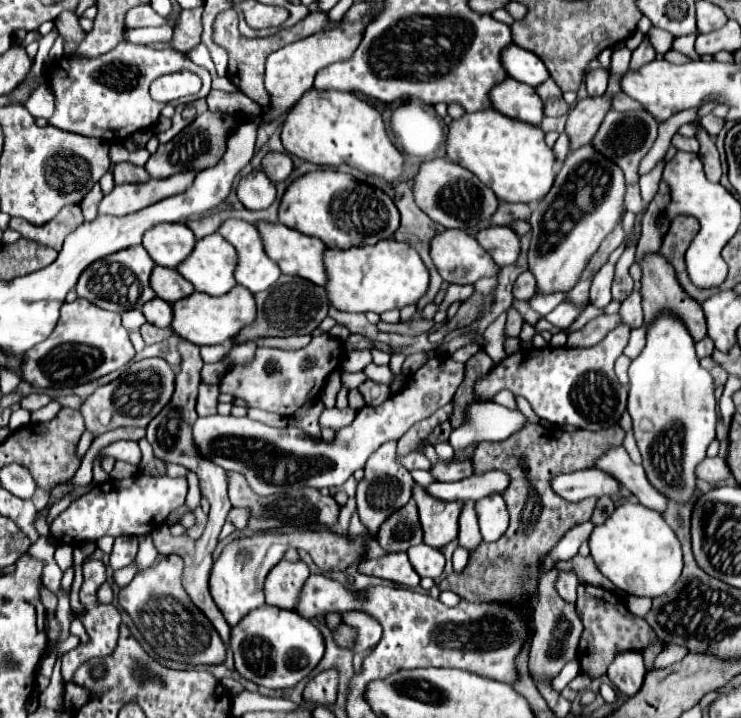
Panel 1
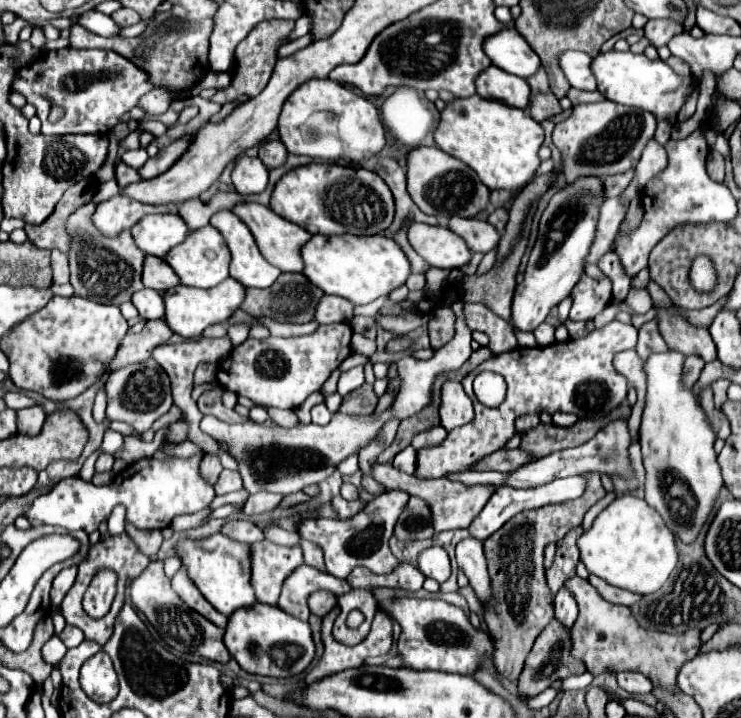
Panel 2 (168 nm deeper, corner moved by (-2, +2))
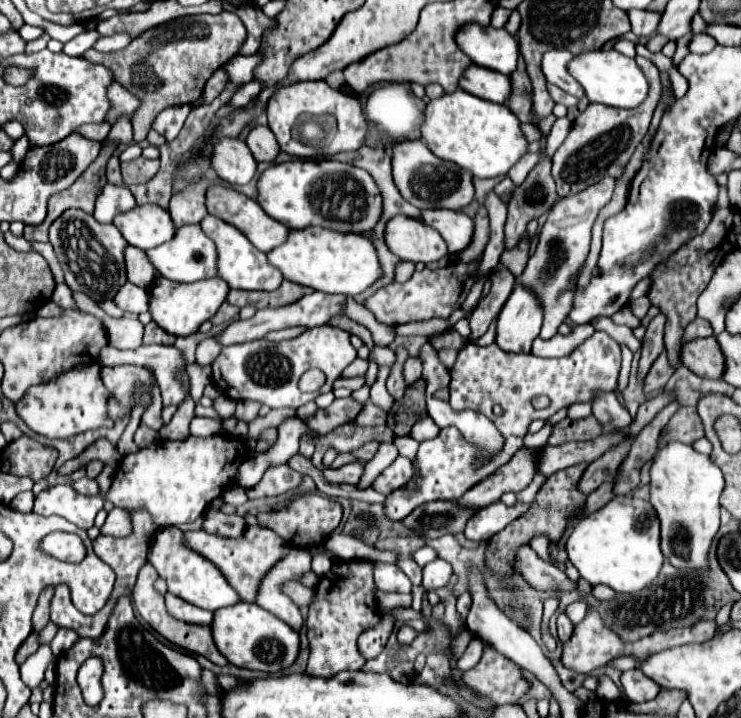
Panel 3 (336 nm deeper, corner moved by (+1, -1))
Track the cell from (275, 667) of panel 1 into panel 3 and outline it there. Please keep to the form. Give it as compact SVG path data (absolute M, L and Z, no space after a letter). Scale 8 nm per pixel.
M236 603L228 609L214 613L212 635L220 653L236 667L278 673L288 669L300 653L300 635L282 619L276 619L270 611L264 611L256 603Z

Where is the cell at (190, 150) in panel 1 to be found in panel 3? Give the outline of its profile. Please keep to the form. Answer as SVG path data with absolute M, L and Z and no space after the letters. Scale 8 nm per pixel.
M138 157L130 163L122 163L122 177L124 177L124 183L126 185L132 185L132 183L146 183L150 181L156 173L158 173L158 167L160 167L160 161L154 159L154 161L148 161L144 157Z

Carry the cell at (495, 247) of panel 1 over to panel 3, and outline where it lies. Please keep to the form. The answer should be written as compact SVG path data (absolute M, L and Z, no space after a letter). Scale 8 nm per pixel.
M430 209L422 213L422 221L430 227L434 227L444 241L448 243L450 253L464 251L474 237L474 221L464 213L452 213L452 211L438 211Z

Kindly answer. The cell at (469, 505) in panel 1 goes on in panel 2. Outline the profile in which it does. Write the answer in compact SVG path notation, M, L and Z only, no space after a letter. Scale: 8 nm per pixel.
M475 538L461 540L457 544L457 564L469 578L481 606L487 606L487 598L491 598L491 578L487 574L487 562L483 556L483 542Z

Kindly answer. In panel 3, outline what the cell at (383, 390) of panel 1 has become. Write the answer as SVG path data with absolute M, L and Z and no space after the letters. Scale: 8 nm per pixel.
M346 397L346 399L334 399L334 403L326 409L320 409L310 421L306 421L306 425L310 425L312 429L320 431L320 433L330 433L336 427L352 421L362 409L362 403L356 401L354 397Z

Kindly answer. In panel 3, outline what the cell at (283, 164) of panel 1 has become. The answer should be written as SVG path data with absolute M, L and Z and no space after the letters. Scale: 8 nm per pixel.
M260 125L254 127L250 131L246 143L248 143L248 147L250 147L250 151L258 163L262 163L262 161L272 163L276 159L276 155L280 153L276 137L268 127L260 127Z

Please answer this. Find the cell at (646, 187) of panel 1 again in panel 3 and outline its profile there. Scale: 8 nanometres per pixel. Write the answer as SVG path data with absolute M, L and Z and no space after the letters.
M598 49L598 51L580 53L570 61L568 71L584 87L586 97L592 103L632 109L632 107L638 107L648 95L648 81L646 81L646 75L642 73L642 69L636 65L634 59L618 53L616 49L608 49L608 51Z

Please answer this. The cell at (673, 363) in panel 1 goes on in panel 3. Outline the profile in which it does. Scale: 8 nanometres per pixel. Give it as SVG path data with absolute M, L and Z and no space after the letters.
M662 441L650 467L650 503L658 513L662 527L662 553L676 567L700 569L706 565L708 549L720 527L720 495L724 489L724 477L718 465L712 463L708 455L702 455L682 441Z

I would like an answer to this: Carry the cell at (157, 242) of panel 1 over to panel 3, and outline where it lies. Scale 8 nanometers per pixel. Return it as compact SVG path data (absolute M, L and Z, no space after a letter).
M138 205L128 213L120 213L114 225L120 229L128 245L142 251L170 241L176 233L170 213L158 205Z

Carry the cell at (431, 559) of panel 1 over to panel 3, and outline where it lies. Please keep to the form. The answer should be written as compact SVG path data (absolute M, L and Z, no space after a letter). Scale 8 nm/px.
M434 559L430 561L424 569L424 579L422 579L422 585L426 587L426 591L432 591L432 589L438 589L438 587L444 587L452 575L452 567L448 561L444 559Z

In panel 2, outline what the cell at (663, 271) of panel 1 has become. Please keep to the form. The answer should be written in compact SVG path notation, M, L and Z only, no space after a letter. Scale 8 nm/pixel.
M657 310L657 320L659 320L661 336L665 338L671 350L679 350L685 356L697 354L705 362L717 358L715 344L707 328L695 328L681 316L667 310Z

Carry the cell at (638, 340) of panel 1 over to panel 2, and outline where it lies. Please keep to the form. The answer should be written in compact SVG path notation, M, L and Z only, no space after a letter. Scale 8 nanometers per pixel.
M657 318L643 324L639 328L639 342L637 342L637 354L647 360L651 354L655 352L663 352L663 350L669 350L669 346L665 344L663 336L659 334L659 326L657 326Z

